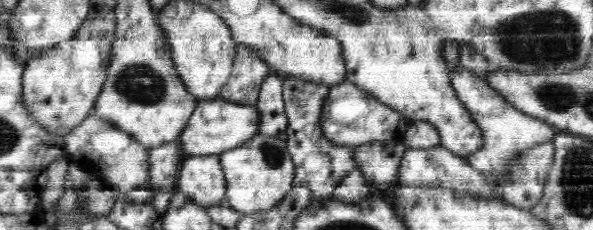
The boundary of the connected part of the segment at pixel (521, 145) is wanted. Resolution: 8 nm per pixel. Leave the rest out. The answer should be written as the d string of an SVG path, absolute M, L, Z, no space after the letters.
M453 66L449 68L449 78L457 98L465 105L474 123L481 129L484 140L476 153L464 159L473 168L481 171L487 179L493 179L493 182L498 183L500 176L506 173L511 159L554 137L553 128L549 124L513 107L499 91L489 86L484 77L477 76L461 66Z

